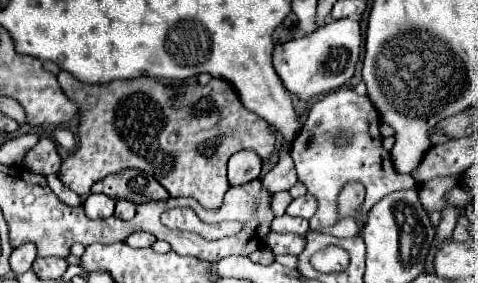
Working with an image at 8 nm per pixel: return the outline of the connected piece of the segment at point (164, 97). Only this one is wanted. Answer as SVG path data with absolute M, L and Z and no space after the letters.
M61 71L57 75L63 93L79 107L79 149L71 153L57 173L65 187L73 189L77 195L85 197L91 193L93 183L105 179L111 173L123 169L141 169L153 175L171 197L193 197L205 209L217 209L223 203L223 195L229 189L227 183L227 161L233 153L243 149L253 149L261 159L267 159L275 151L277 135L265 119L243 107L239 95L219 95L231 93L233 85L225 79L213 79L207 87L201 85L181 85L169 87L151 77L139 77L131 81L113 81L107 85L85 85L77 81L71 73Z

